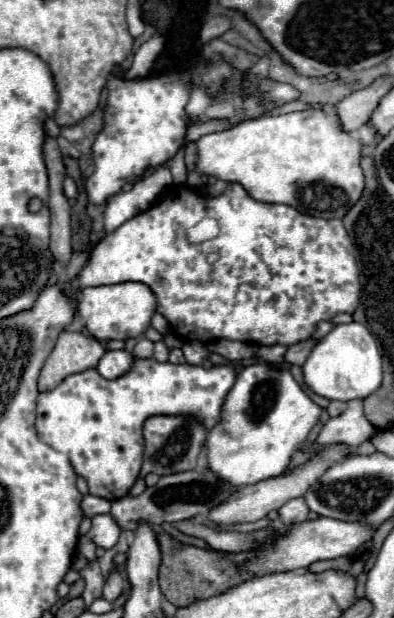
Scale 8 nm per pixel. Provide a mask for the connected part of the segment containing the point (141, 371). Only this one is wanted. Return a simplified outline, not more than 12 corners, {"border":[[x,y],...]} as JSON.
{"border":[[137,360],[37,398],[37,436],[89,492],[129,494],[149,416],[211,430],[231,366]]}

